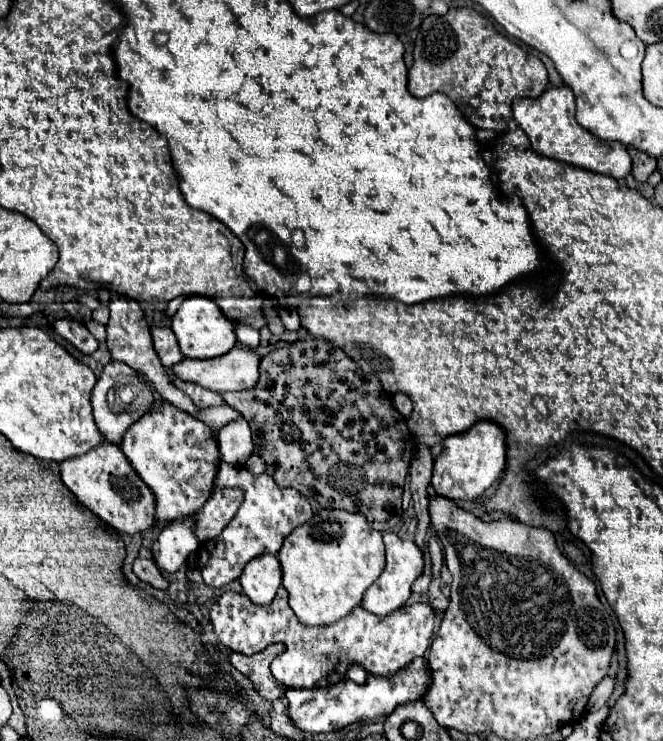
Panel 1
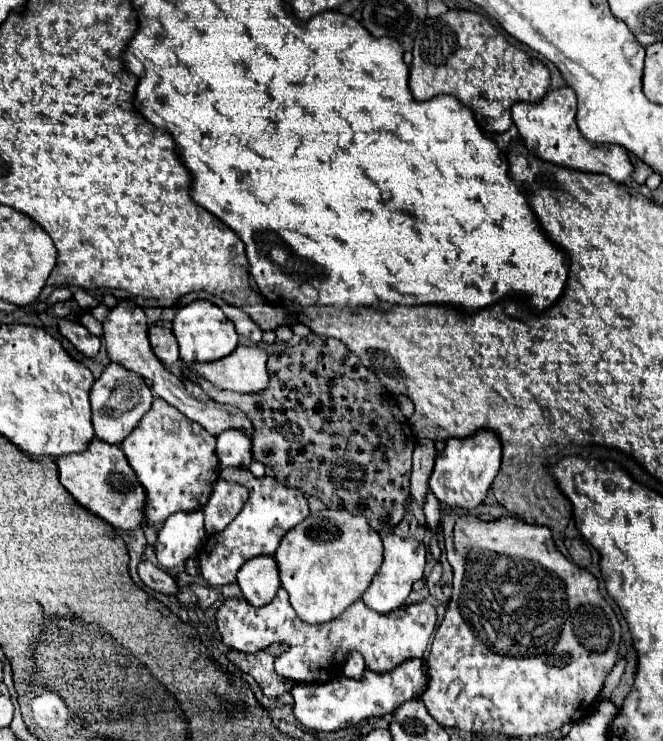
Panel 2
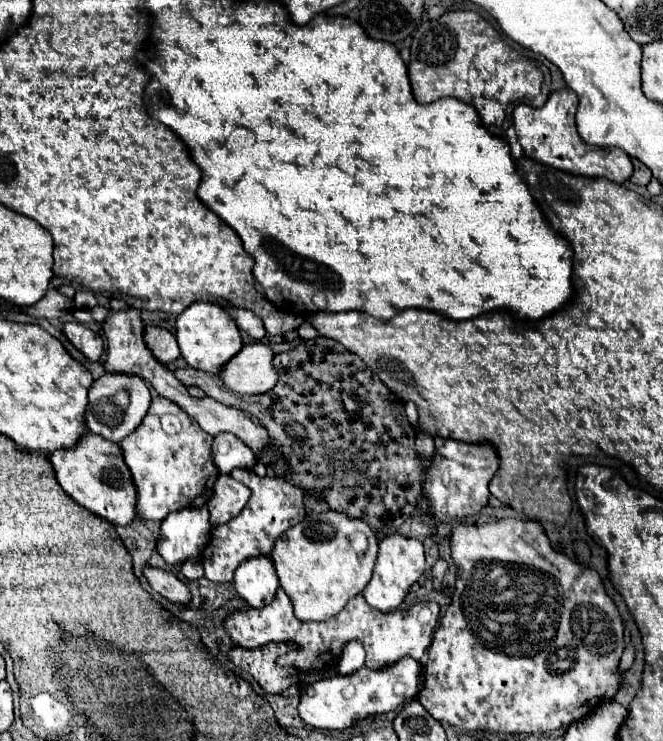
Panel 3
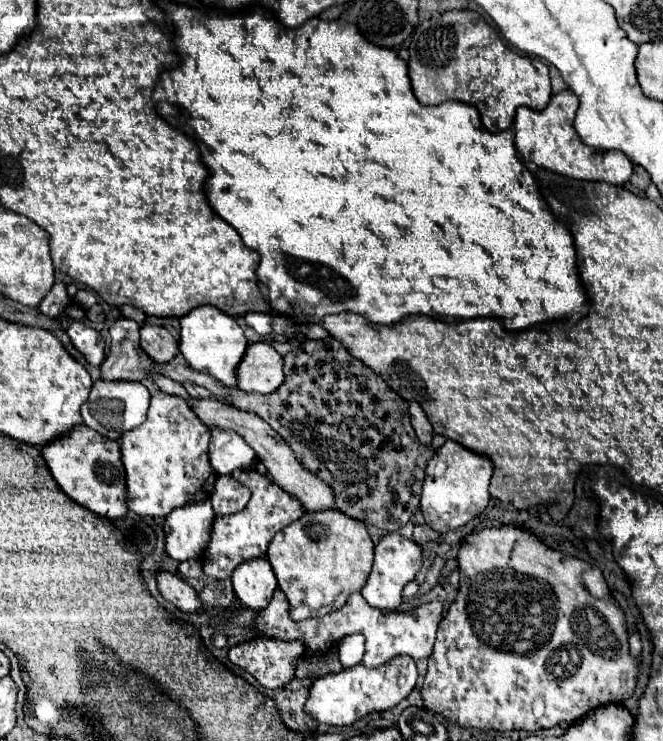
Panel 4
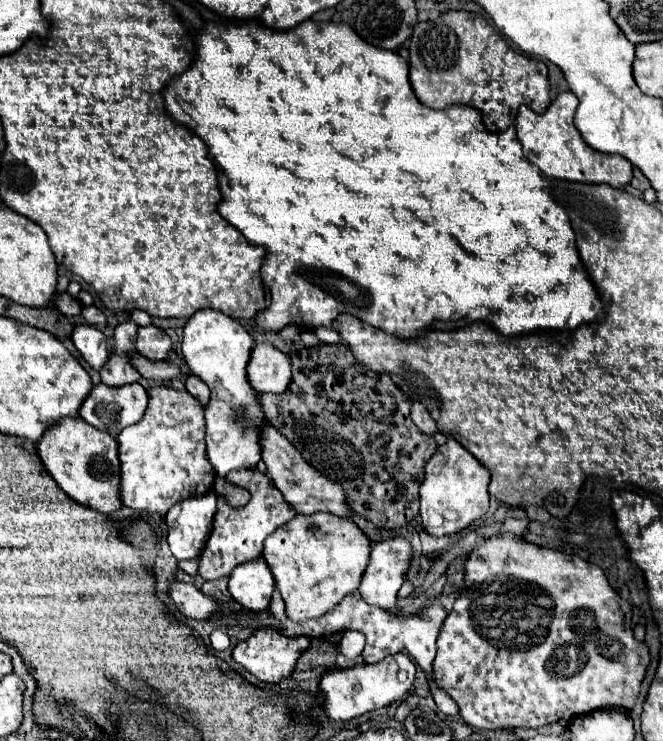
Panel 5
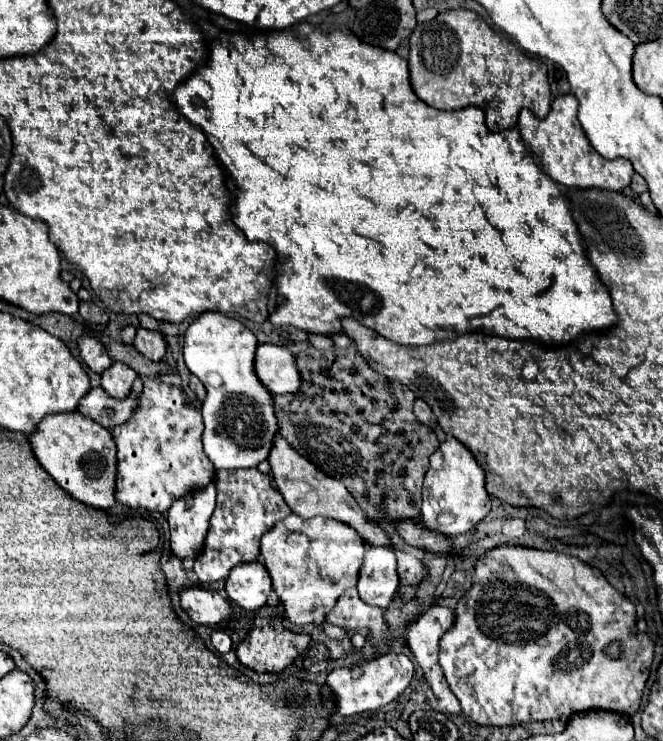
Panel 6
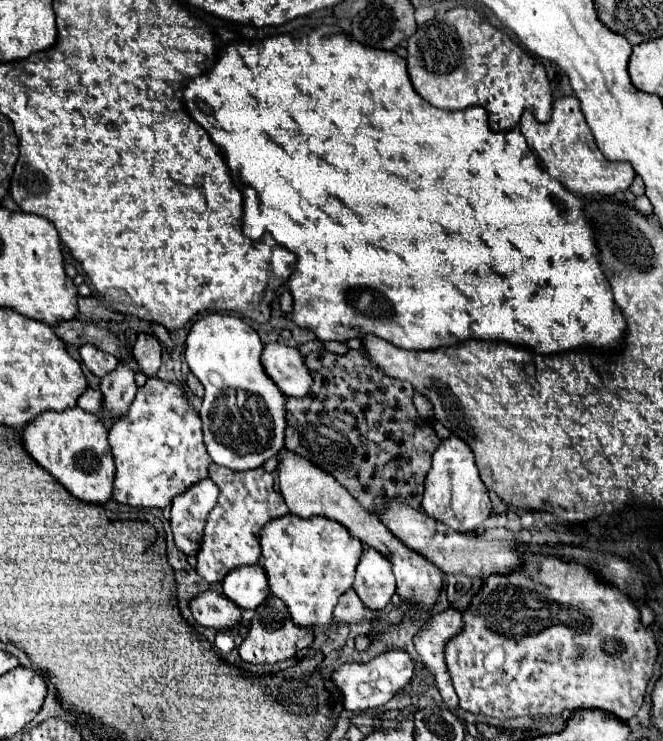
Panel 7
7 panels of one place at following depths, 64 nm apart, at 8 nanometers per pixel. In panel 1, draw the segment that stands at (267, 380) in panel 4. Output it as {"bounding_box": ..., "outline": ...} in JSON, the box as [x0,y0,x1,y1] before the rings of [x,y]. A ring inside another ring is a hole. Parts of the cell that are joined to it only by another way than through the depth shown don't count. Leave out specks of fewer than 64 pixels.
{"bounding_box":[172,348,260,392],"outline":[[[232,348],[228,354],[220,356],[220,358],[210,358],[210,360],[194,360],[194,358],[184,358],[180,364],[172,366],[172,372],[184,380],[184,382],[192,382],[192,384],[200,384],[206,390],[212,392],[232,392],[232,390],[248,390],[256,384],[258,380],[258,364],[260,358],[254,350],[246,350],[246,348]]]}

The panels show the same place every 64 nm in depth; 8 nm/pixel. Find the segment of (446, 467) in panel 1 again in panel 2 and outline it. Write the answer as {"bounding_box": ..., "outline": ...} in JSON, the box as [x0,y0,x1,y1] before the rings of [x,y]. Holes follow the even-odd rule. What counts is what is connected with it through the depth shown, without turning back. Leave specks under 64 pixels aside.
{"bounding_box":[430,430,502,508],"outline":[[[476,430],[476,434],[468,438],[448,438],[444,450],[436,456],[434,472],[430,476],[430,490],[440,500],[444,508],[476,508],[484,502],[488,488],[500,472],[502,464],[502,444],[498,434],[492,430]]]}

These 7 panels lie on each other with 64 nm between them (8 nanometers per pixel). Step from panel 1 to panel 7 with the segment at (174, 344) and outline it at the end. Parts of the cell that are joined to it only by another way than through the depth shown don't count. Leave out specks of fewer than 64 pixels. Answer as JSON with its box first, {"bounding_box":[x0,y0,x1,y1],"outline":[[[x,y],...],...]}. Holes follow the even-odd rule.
{"bounding_box":[132,332,162,376],"outline":[[[140,332],[134,348],[132,348],[134,360],[140,364],[140,370],[148,376],[154,376],[160,370],[160,358],[162,358],[162,346],[156,336]]]}

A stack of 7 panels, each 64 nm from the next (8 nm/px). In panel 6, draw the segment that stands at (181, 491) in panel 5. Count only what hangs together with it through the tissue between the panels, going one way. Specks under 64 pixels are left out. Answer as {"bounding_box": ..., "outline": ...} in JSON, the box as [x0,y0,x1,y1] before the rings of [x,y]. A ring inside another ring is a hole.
{"bounding_box":[112,380,216,512],"outline":[[[144,380],[144,392],[136,414],[126,424],[112,430],[118,448],[116,500],[130,508],[166,512],[174,500],[180,500],[214,480],[216,468],[202,448],[204,424],[200,420],[200,402],[190,402],[186,392],[166,382]]]}

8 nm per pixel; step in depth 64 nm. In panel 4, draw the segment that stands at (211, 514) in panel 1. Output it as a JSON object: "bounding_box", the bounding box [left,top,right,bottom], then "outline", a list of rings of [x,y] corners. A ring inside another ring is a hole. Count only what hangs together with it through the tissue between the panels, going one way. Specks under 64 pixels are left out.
{"bounding_box":[212,476,250,516],"outline":[[[218,476],[212,492],[212,508],[216,516],[228,516],[240,512],[250,500],[250,490],[244,488],[232,476]]]}

